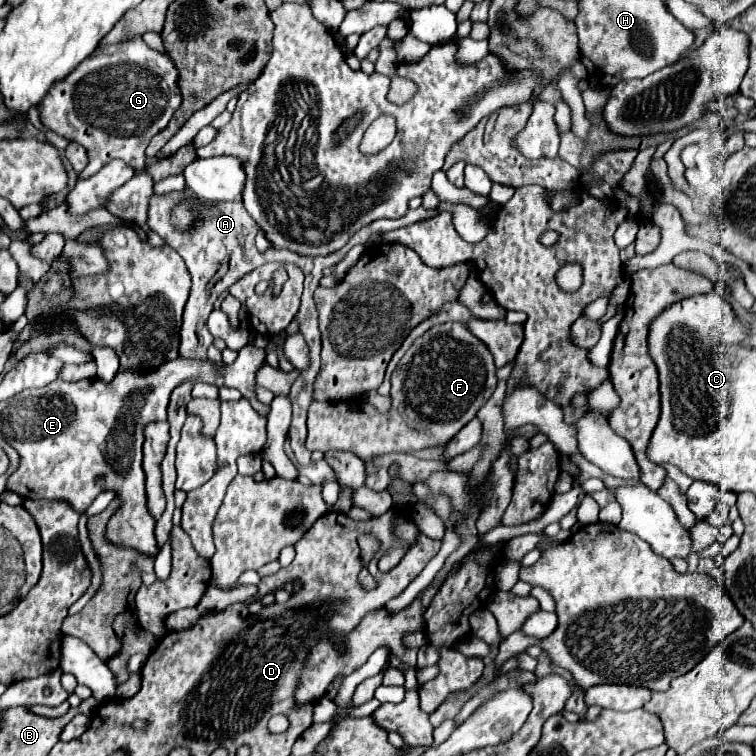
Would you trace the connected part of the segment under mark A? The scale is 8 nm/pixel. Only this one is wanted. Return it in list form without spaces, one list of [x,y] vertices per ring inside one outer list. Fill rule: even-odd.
[[[171,191],[163,195],[155,195],[151,199],[149,207],[149,219],[147,227],[155,231],[169,247],[173,247],[185,261],[193,287],[189,301],[185,305],[183,313],[183,325],[181,325],[181,341],[179,341],[179,355],[185,359],[199,359],[207,361],[207,349],[213,345],[213,335],[207,329],[207,317],[213,311],[213,303],[219,299],[223,291],[227,291],[235,281],[239,281],[243,275],[251,273],[255,267],[267,263],[267,261],[281,261],[277,253],[259,253],[255,247],[255,235],[259,233],[257,223],[247,213],[245,205],[241,201],[201,201],[193,197],[187,191]],[[181,203],[193,203],[193,221],[191,227],[179,229],[171,223],[171,213]]]

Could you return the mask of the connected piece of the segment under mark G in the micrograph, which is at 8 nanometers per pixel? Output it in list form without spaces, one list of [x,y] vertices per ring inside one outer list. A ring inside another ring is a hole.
[[[143,39],[107,45],[87,57],[67,79],[51,87],[39,105],[41,121],[65,139],[75,139],[87,149],[89,165],[79,173],[87,179],[113,159],[123,159],[135,171],[145,169],[145,147],[167,127],[173,113],[181,107],[179,71],[169,57],[151,49]],[[107,127],[125,127],[119,131]],[[127,129],[139,129],[129,133]]]

